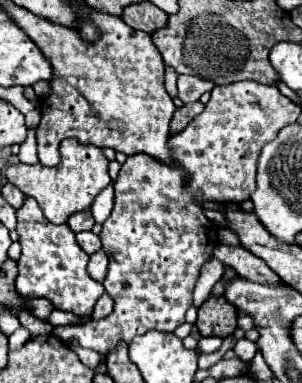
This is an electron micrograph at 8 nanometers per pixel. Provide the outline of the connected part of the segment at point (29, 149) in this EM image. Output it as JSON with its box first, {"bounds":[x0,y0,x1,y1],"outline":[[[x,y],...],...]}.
{"bounds":[18,128,38,164],"outline":[[[28,128],[26,140],[20,144],[18,158],[24,164],[36,164],[38,162],[38,142],[36,142],[36,130],[34,128]]]}

